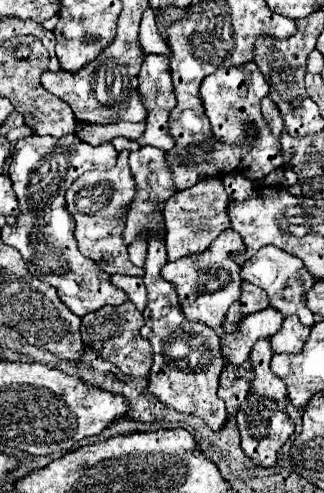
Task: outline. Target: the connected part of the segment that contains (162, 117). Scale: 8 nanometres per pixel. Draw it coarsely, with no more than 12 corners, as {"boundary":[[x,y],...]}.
{"boundary":[[146,55],[140,95],[148,109],[138,143],[174,147],[168,121],[176,107],[166,55]]}

